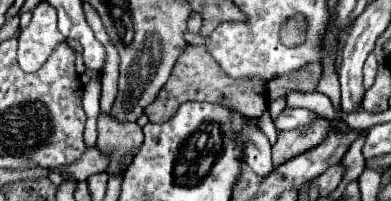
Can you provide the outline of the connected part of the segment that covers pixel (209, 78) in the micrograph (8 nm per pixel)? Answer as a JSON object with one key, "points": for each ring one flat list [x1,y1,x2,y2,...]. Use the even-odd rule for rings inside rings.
{"points":[[187,45,185,51,181,53,181,57,177,59,171,77,167,79,167,83,163,85,163,89,159,91,159,95,155,97,153,103,147,105,147,109,143,111,151,123,165,123,169,121,181,103,185,101,211,101,211,103,221,103,227,105,235,111,239,111,245,117,253,117,257,119,263,109,267,107,267,99,265,99,265,85,257,83,257,81,249,81,249,79,231,79,223,73,223,69,215,63,215,59,211,59,211,55,207,55,207,51,203,47,195,47,195,45]]}

